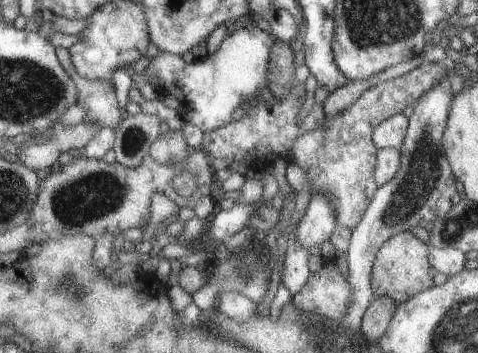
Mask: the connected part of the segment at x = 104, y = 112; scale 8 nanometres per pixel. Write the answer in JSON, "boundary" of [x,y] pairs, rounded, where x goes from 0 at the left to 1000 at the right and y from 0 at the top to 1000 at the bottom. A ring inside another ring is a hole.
{"boundary":[[[128,130],[113,139],[117,170],[138,201],[159,246],[159,286],[176,312],[174,343],[205,348],[209,363],[238,365],[253,340],[257,314],[247,312],[238,275],[238,244],[228,229],[180,224],[157,207],[144,167],[140,136]]]}

